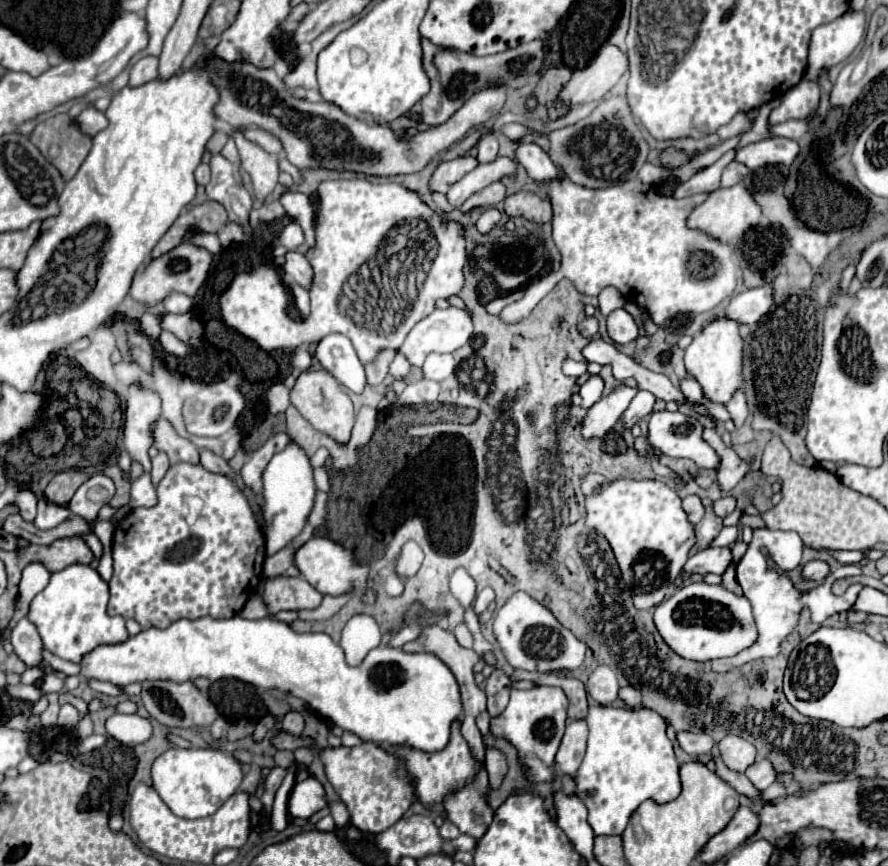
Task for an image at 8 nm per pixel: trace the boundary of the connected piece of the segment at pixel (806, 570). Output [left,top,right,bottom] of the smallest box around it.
[803,560,829,582]

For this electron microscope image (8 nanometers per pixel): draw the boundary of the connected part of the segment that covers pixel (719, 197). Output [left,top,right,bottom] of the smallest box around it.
[689,184,761,242]

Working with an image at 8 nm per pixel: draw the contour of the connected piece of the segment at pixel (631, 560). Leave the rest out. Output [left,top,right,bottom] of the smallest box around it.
[587,480,695,610]

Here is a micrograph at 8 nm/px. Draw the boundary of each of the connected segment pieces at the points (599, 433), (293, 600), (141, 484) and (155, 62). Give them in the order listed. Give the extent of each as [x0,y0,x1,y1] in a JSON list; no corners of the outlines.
[[579,386,637,440],[261,576,323,614],[129,472,157,508],[129,56,159,86]]

